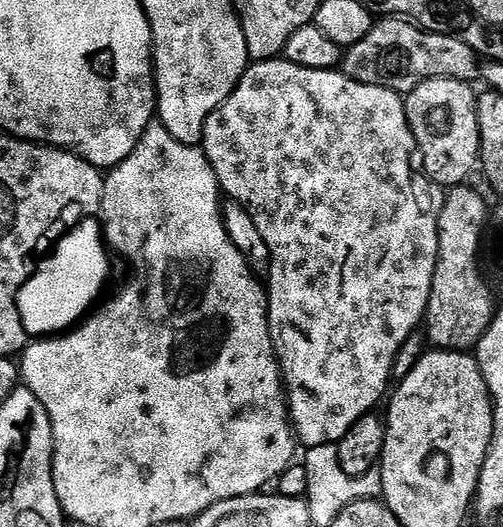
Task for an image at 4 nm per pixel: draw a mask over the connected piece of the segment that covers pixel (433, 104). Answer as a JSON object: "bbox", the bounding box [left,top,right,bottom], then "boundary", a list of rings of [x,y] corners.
{"bbox":[405,78,481,188],"boundary":[[[430,78],[421,84],[417,84],[412,90],[406,91],[405,105],[407,107],[407,127],[413,132],[415,137],[415,149],[418,157],[423,157],[423,166],[421,165],[422,173],[426,174],[432,182],[436,182],[441,187],[450,188],[455,186],[462,186],[468,181],[470,174],[477,170],[481,162],[481,151],[479,149],[479,117],[475,111],[477,105],[476,91],[471,91],[473,88],[471,82],[462,82],[461,80],[453,80],[452,78]]]}

